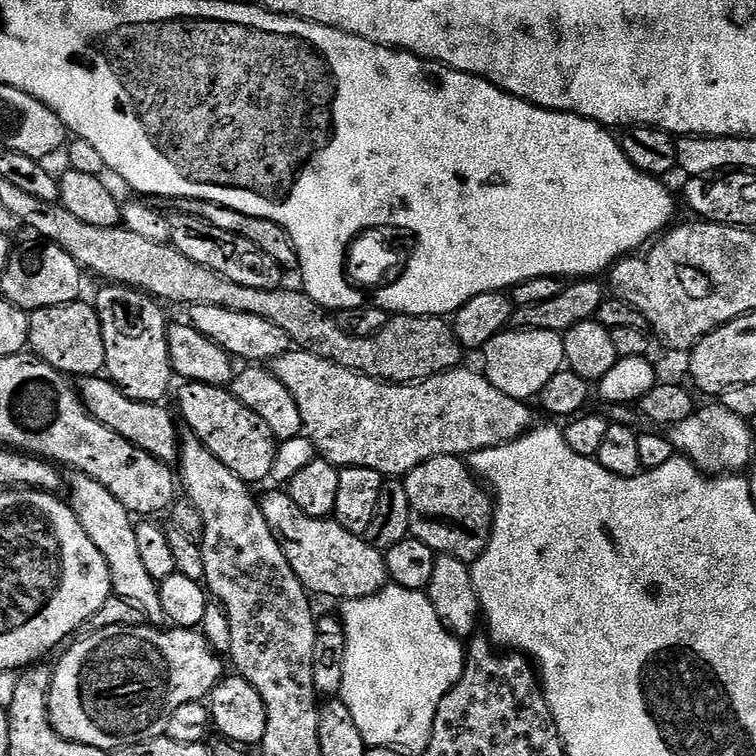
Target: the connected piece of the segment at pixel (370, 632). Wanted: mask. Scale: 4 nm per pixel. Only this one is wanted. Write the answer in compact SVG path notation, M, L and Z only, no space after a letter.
M385 586L381 592L374 594L370 598L345 600L341 608L344 609L339 609L338 615L344 621L344 633L346 634L346 670L342 670L342 690L339 699L343 700L344 705L350 710L350 714L358 726L358 731L362 733L365 744L373 748L390 746L391 748L402 748L408 754L412 754L412 752L423 754L428 749L434 718L438 714L438 706L442 702L442 698L446 698L448 691L456 685L464 673L465 645L444 627L443 622L440 621L438 614L434 610L434 606L428 601L428 597L424 592Z

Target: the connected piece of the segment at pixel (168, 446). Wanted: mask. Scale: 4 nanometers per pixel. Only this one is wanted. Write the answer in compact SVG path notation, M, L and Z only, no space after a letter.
M107 375L86 376L79 381L78 391L80 400L87 408L88 413L102 426L114 430L114 434L122 434L126 442L146 450L154 458L158 458L163 464L175 465L180 458L180 432L176 424L178 420L164 409L163 403L151 404L150 402L138 402L134 398L126 398L122 390L108 379Z

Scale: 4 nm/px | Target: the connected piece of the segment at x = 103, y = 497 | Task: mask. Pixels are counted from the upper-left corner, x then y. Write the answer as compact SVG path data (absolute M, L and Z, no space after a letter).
M73 471L67 477L66 492L69 492L67 495L70 497L70 503L78 522L82 522L82 530L86 530L86 534L90 534L90 542L94 542L94 546L98 546L102 558L106 558L106 566L110 570L112 579L113 593L126 598L126 602L134 602L134 606L138 606L138 610L142 610L145 621L149 625L163 625L165 619L160 585L157 580L150 578L150 574L142 562L132 513L126 510L126 506L122 506L122 502L118 502L118 498L114 498L114 494L110 494L110 490L106 490L106 486L102 486L100 482L94 482L94 478L81 472Z

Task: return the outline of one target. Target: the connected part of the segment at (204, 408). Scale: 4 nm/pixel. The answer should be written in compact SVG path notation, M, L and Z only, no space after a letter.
M191 382L179 386L180 393L176 396L176 404L180 407L178 416L183 423L184 420L188 423L185 424L187 431L195 434L206 446L206 450L210 450L210 454L214 454L222 466L234 470L234 474L238 474L238 478L245 484L256 486L259 480L266 479L276 464L278 447L277 438L270 426L266 426L266 422L262 422L254 410L242 406L242 402L238 402L238 398L234 398L228 388Z

